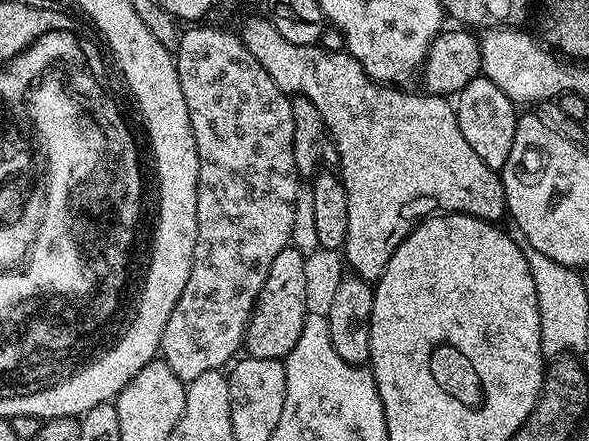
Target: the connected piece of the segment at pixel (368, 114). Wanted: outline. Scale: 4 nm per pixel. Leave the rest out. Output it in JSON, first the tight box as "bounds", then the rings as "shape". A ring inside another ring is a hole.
{"bounds":[237,16,507,283],"shape":[[[266,16],[245,18],[240,23],[239,29],[237,28],[237,35],[243,40],[243,46],[250,51],[253,59],[257,59],[257,63],[261,63],[261,67],[265,67],[265,71],[269,71],[269,79],[273,79],[273,83],[277,83],[277,87],[281,87],[283,93],[309,99],[309,103],[313,103],[313,107],[317,107],[317,111],[321,111],[321,119],[323,120],[323,128],[326,136],[336,145],[337,155],[339,156],[337,172],[343,179],[345,195],[347,196],[347,206],[349,207],[349,231],[347,232],[347,238],[345,239],[341,253],[345,258],[346,268],[354,276],[368,283],[378,281],[380,275],[385,271],[385,267],[389,263],[393,251],[397,251],[400,243],[409,236],[417,219],[424,216],[423,209],[429,208],[431,201],[436,205],[436,210],[444,213],[464,213],[470,217],[476,217],[482,221],[492,223],[499,223],[504,220],[507,204],[505,203],[502,176],[496,170],[490,169],[479,158],[477,151],[473,151],[473,147],[469,147],[469,142],[466,141],[465,135],[461,135],[461,127],[457,123],[455,106],[448,98],[428,95],[423,91],[418,91],[419,93],[407,93],[411,91],[403,87],[381,85],[368,75],[361,67],[361,63],[357,63],[357,59],[353,59],[350,53],[346,51],[331,53],[318,43],[313,45],[294,45],[293,43],[289,43],[289,39],[285,39],[285,35],[281,35],[277,31],[277,27]]]}

